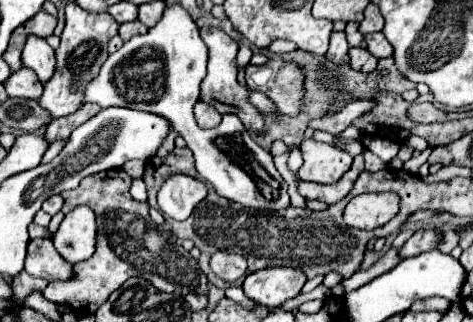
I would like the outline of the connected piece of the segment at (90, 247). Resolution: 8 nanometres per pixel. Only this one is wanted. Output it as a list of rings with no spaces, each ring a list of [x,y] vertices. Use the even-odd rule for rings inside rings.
[[[76,206],[64,216],[52,240],[58,254],[62,254],[62,258],[66,258],[70,264],[76,264],[94,254],[96,234],[98,224],[94,210],[90,206]]]

